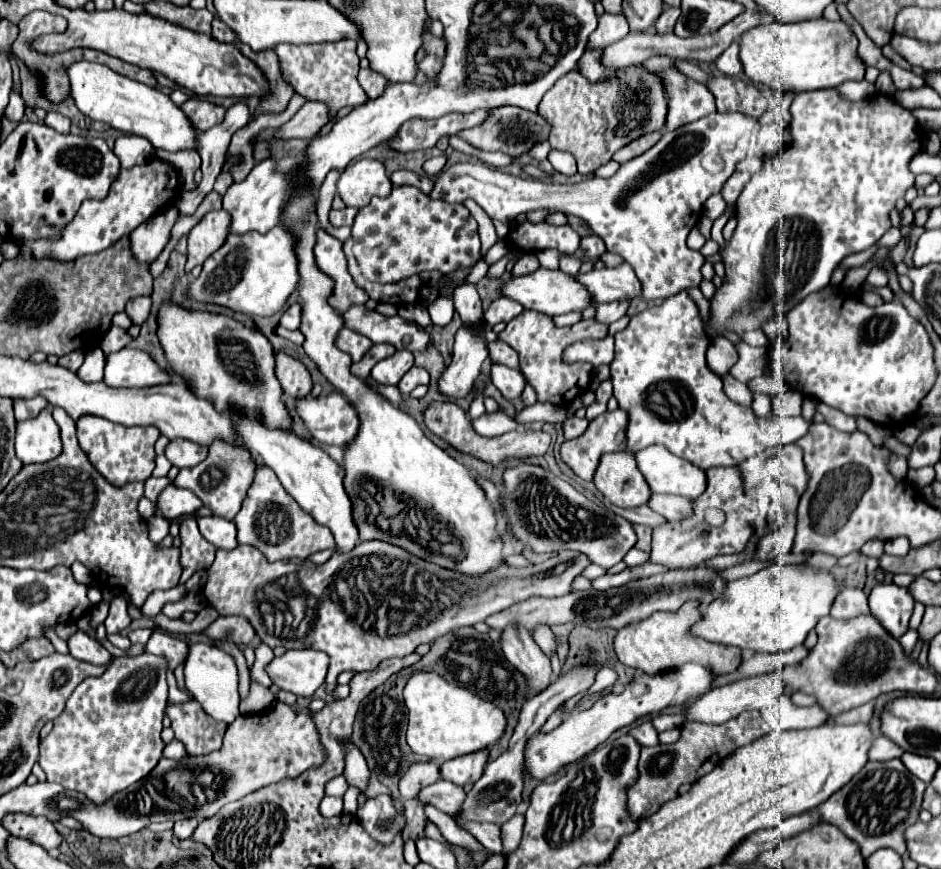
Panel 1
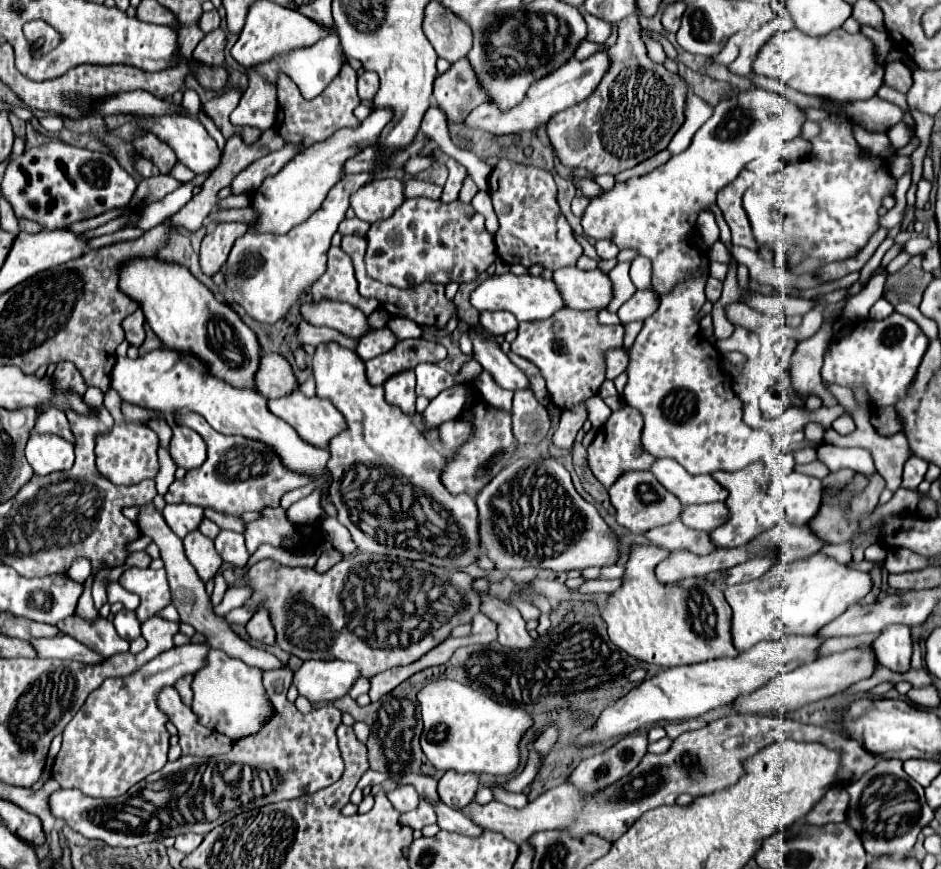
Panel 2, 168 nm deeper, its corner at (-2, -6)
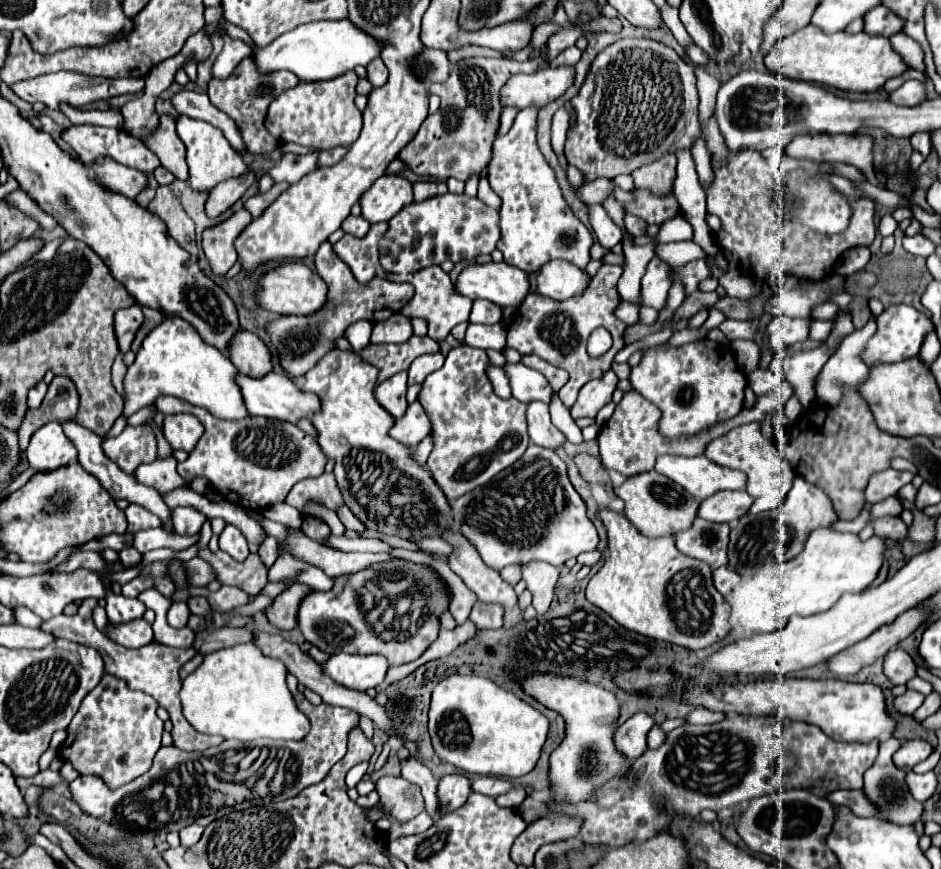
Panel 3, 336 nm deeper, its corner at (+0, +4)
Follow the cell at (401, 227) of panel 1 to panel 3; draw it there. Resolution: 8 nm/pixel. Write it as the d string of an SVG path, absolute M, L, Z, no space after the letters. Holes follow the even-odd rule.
M437 195L423 203L407 205L389 221L389 229L379 243L379 259L385 271L415 273L427 265L443 261L473 261L477 255L491 253L499 241L499 213L477 197L469 195Z

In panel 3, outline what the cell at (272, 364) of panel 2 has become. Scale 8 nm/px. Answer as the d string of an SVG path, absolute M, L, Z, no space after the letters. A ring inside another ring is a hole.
M239 329L229 345L229 359L239 373L263 377L271 371L271 353L265 343L251 331Z

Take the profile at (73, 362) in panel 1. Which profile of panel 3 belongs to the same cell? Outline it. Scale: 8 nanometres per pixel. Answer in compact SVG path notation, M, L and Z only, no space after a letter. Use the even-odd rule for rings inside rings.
M55 377L49 385L49 391L45 395L45 401L41 403L39 409L29 409L25 421L19 427L19 447L25 451L29 445L31 435L43 427L49 421L69 421L77 413L77 389L67 377Z

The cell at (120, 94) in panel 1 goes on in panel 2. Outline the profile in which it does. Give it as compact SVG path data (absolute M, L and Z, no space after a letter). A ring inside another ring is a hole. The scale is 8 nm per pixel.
M175 113L175 115L133 115L137 121L137 131L141 133L153 133L157 135L163 143L167 143L173 153L177 155L177 161L183 163L185 167L189 167L191 171L205 173L205 171L213 171L219 165L221 159L221 151L217 149L215 139L207 133L207 129L203 127L203 123L197 117L191 117L187 113Z

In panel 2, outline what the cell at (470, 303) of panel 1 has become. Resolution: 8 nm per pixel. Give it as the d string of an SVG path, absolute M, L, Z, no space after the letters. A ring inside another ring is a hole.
M469 327L469 339L473 343L473 359L491 373L493 381L503 389L529 389L529 379L515 367L509 357L501 351L495 335L485 331L485 327Z

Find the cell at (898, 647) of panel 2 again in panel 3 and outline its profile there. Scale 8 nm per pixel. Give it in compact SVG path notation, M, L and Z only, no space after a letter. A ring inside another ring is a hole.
M897 647L885 655L883 673L891 681L891 685L905 685L917 675L917 665L903 649Z

